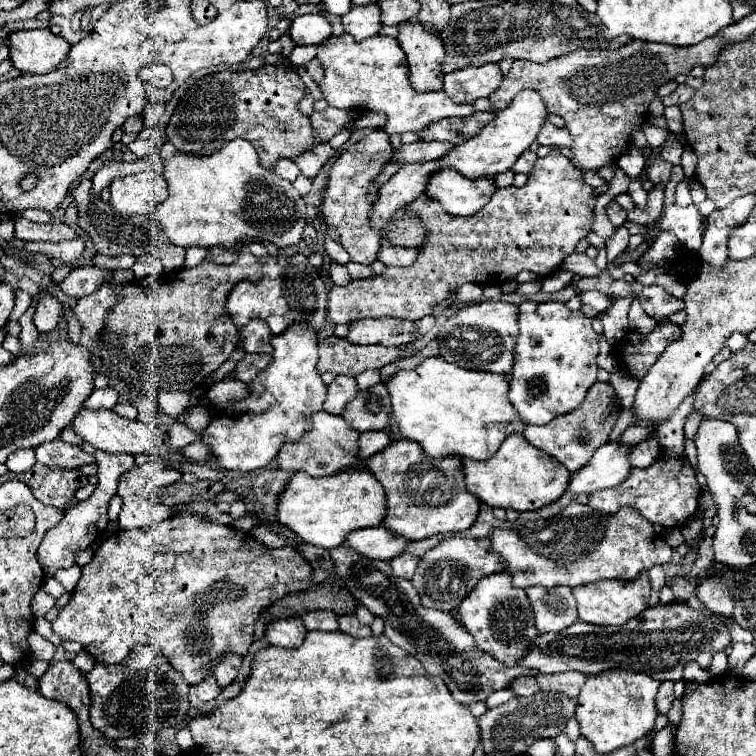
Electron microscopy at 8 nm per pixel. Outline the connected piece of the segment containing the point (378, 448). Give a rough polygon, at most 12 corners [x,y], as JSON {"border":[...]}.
{"border":[[384,431],[360,435],[360,459],[382,453],[392,443]]}

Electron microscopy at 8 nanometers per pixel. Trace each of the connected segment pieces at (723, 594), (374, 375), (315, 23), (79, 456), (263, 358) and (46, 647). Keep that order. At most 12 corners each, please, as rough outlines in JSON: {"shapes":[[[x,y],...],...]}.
{"shapes":[[[714,577],[696,587],[706,609],[730,617],[734,597]],[[378,371],[358,375],[360,389],[368,389],[380,381]],[[324,15],[292,19],[296,45],[320,45],[332,35]],[[62,439],[36,447],[42,465],[78,469],[96,463],[82,447]],[[244,355],[230,373],[238,381],[250,383],[270,355]],[[36,631],[28,635],[32,657],[52,661],[56,647]]]}

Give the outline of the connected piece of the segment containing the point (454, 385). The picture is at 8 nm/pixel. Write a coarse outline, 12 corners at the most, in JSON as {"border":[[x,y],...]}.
{"border":[[428,357],[388,383],[406,439],[486,461],[524,421],[504,375]]}

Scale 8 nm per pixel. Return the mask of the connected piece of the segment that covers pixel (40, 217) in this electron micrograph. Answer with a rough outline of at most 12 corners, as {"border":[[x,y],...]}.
{"border":[[40,209],[22,211],[20,217],[36,221],[50,223],[52,215]]}

